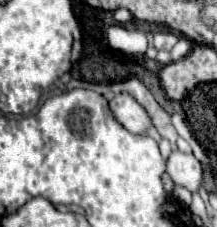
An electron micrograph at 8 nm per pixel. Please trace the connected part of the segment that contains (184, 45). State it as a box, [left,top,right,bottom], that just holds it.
[171,36,193,60]

